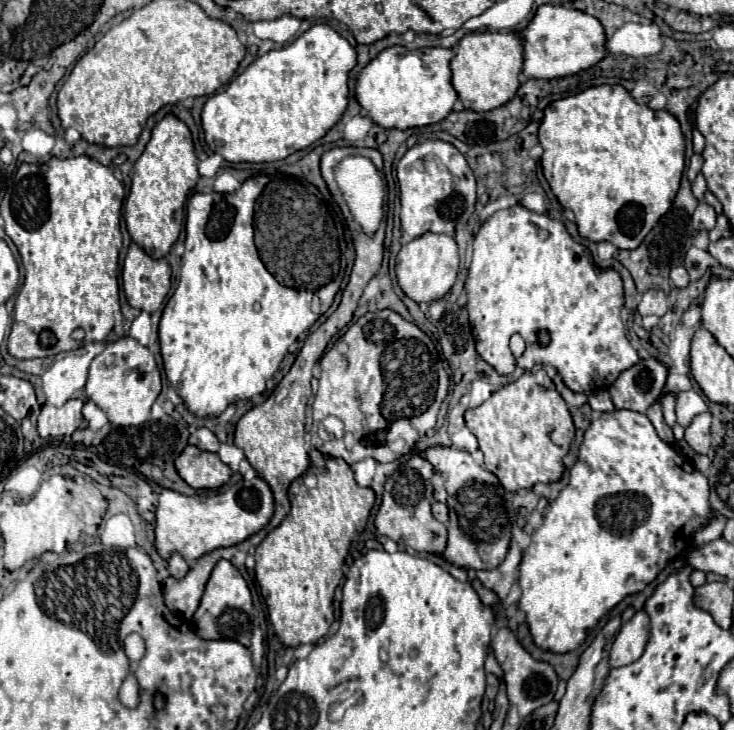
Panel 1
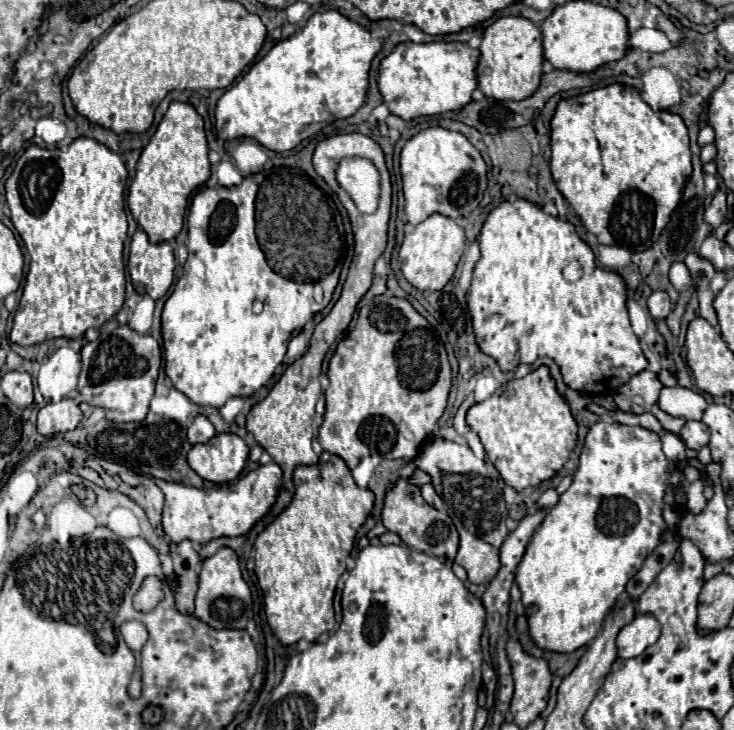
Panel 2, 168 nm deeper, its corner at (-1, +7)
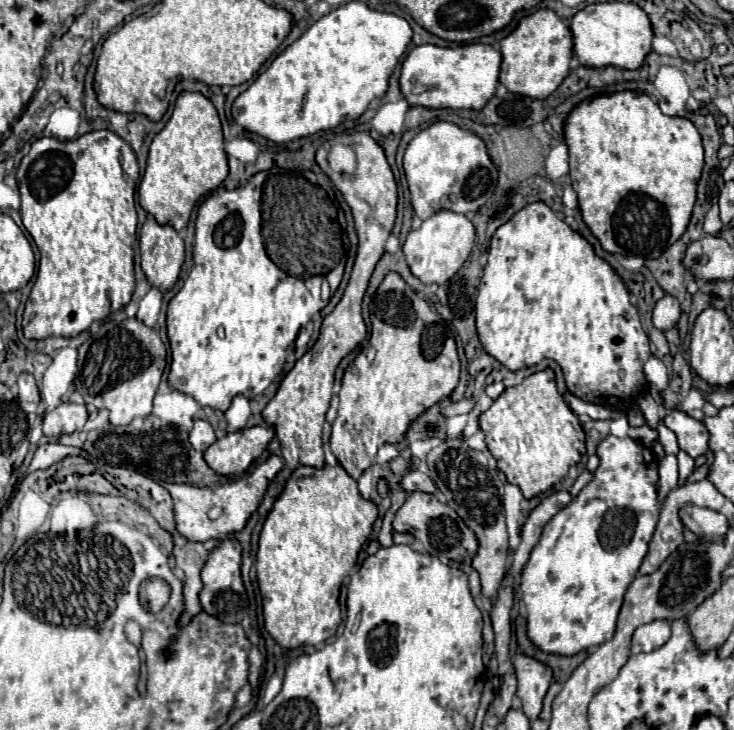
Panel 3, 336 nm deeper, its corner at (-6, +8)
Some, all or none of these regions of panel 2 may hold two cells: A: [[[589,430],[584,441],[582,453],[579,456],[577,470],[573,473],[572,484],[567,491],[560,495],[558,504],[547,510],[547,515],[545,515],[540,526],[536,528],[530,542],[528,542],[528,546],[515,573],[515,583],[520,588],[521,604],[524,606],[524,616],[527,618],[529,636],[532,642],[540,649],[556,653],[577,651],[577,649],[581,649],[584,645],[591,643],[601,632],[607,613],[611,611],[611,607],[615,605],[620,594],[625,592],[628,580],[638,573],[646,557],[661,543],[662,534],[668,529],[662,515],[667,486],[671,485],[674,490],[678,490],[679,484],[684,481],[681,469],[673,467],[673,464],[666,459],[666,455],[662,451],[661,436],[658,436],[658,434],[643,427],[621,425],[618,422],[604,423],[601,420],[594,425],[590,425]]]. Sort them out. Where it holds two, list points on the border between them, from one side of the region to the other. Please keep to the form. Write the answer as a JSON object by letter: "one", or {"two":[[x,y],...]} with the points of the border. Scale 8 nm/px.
{"A":"one"}

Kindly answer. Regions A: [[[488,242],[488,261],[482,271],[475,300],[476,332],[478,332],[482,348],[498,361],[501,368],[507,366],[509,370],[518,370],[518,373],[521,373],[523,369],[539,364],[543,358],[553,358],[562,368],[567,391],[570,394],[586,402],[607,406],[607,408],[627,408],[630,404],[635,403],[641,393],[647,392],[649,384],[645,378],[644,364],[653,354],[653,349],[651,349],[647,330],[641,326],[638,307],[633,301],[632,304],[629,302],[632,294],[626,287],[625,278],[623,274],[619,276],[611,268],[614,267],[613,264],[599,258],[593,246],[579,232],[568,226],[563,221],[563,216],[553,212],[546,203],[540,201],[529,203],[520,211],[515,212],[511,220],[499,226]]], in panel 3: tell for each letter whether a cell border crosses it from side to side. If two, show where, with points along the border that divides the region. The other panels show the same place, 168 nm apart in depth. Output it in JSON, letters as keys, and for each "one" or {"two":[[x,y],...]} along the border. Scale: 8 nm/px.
{"A":"one"}

